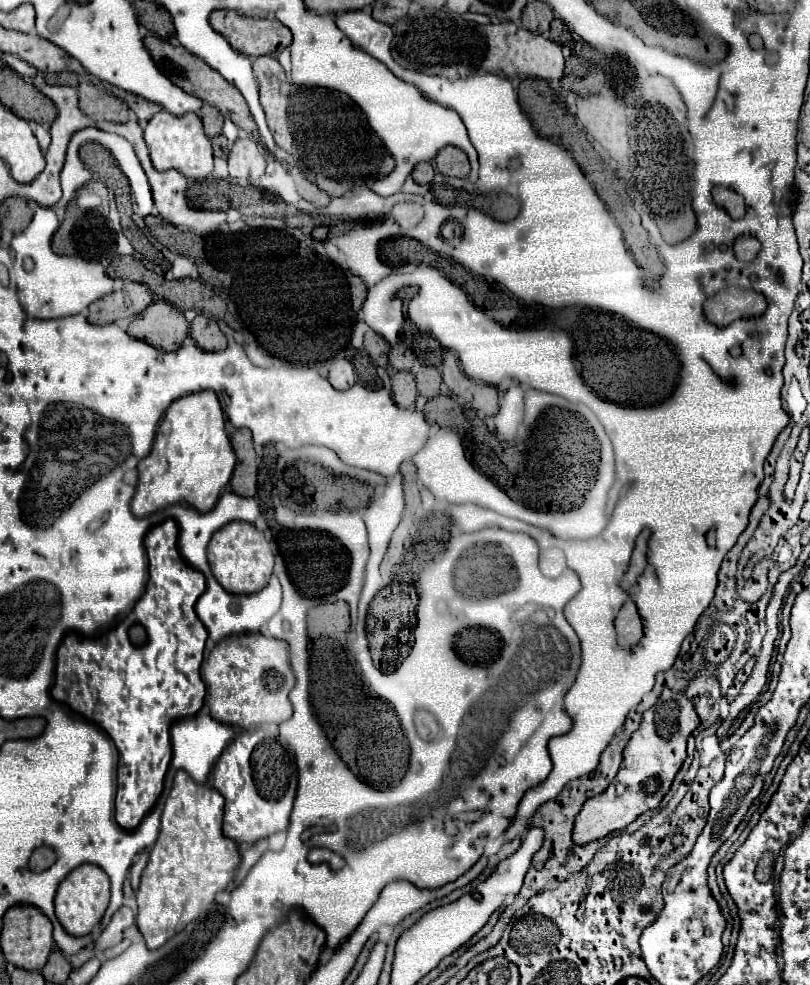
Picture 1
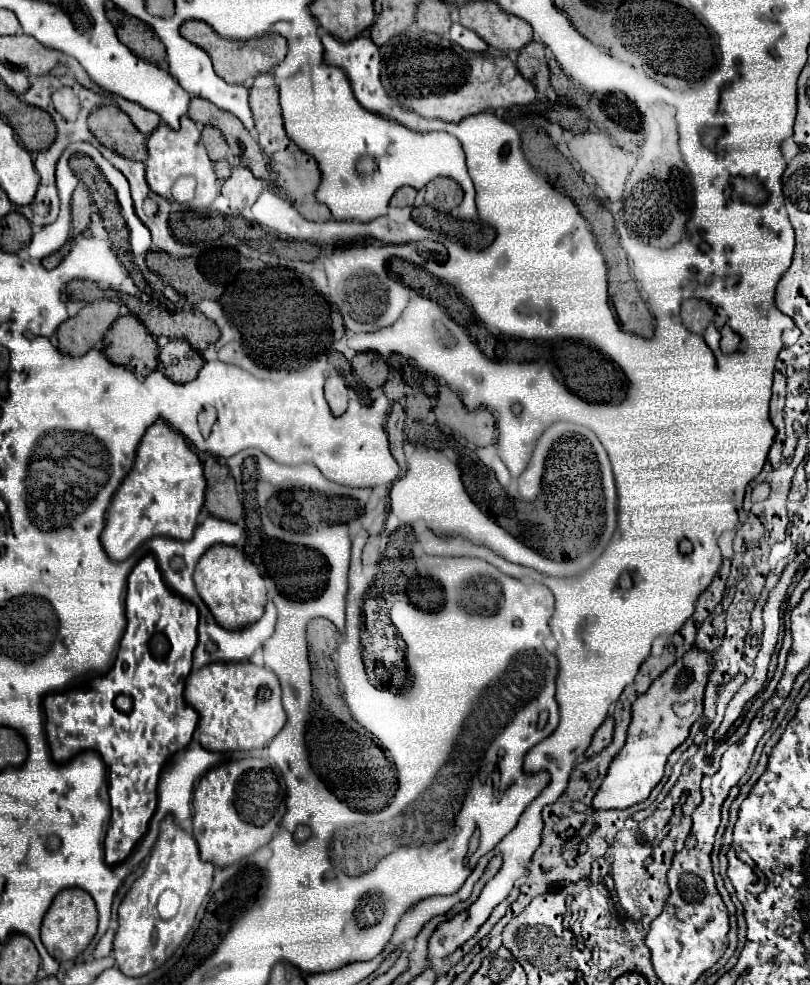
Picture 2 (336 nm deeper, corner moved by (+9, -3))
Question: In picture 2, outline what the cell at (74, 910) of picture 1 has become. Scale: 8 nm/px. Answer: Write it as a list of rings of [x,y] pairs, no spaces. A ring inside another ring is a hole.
[[[66,889],[56,895],[48,913],[44,915],[42,943],[58,963],[66,963],[76,959],[76,955],[80,955],[90,945],[92,937],[96,935],[96,925],[98,925],[98,913],[92,897],[80,889]]]

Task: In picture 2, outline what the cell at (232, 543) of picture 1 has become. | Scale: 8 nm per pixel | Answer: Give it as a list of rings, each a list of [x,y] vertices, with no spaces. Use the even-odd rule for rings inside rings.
[[[230,545],[210,547],[196,565],[194,585],[198,595],[214,615],[216,623],[228,631],[248,627],[256,623],[264,613],[264,605],[266,605],[264,579],[260,577],[256,565],[236,547]]]

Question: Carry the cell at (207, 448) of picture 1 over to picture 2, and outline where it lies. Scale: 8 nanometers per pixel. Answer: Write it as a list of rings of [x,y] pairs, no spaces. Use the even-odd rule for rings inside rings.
[[[154,423],[150,431],[142,437],[138,451],[136,451],[136,461],[118,491],[114,493],[114,499],[108,507],[106,513],[106,527],[102,531],[102,547],[108,553],[112,561],[124,561],[128,559],[144,541],[152,537],[170,537],[178,541],[186,541],[192,537],[200,509],[204,505],[204,491],[206,491],[206,479],[202,471],[202,463],[198,455],[188,447],[186,439],[170,429],[166,423]]]

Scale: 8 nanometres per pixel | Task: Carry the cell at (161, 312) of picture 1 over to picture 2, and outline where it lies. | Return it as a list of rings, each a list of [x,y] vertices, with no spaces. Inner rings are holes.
[[[124,315],[114,321],[106,333],[104,355],[114,365],[122,365],[140,377],[148,377],[158,367],[156,339],[134,315]]]

